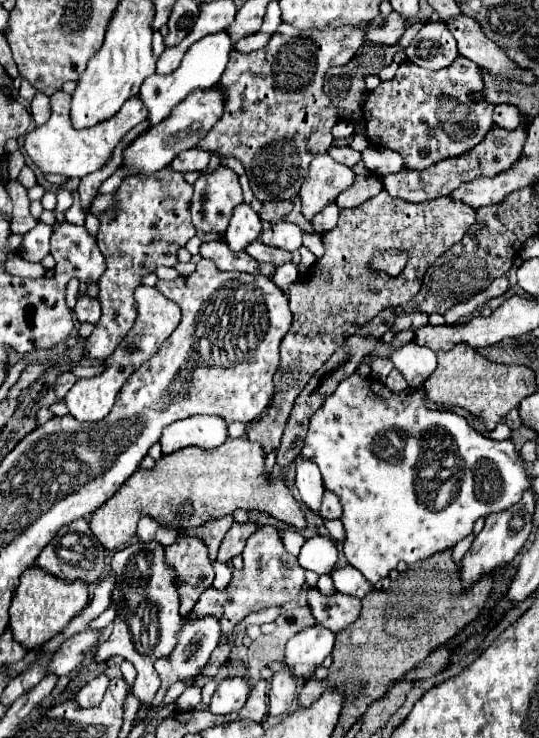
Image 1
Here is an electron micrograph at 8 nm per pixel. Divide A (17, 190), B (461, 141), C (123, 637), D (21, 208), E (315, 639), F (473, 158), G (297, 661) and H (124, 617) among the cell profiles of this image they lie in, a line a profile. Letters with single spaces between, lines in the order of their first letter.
A D
B
C H
E G
F

